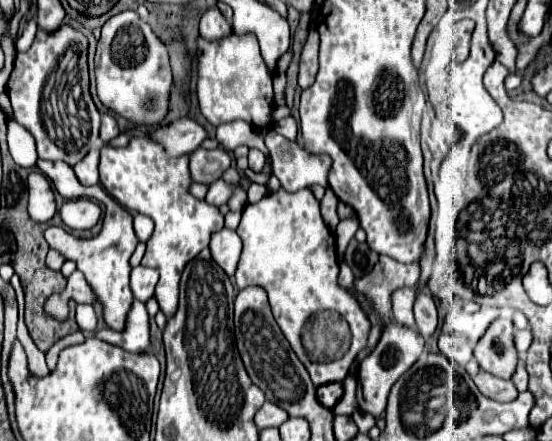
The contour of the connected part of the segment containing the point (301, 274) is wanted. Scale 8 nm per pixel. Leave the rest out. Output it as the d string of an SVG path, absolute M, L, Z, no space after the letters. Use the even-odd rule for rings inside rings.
M279 187L279 191L265 195L261 201L251 203L243 209L237 233L243 241L243 253L235 271L237 287L245 289L257 285L267 291L273 315L281 331L289 339L291 347L295 347L299 359L305 363L315 387L333 381L343 381L357 353L367 347L367 335L371 325L353 295L337 285L339 265L335 255L335 235L325 225L319 213L319 201L315 199L313 191L301 189L289 193ZM317 311L337 311L351 327L349 349L339 353L339 357L335 357L333 349L331 361L309 361L301 341L305 319L309 319Z

